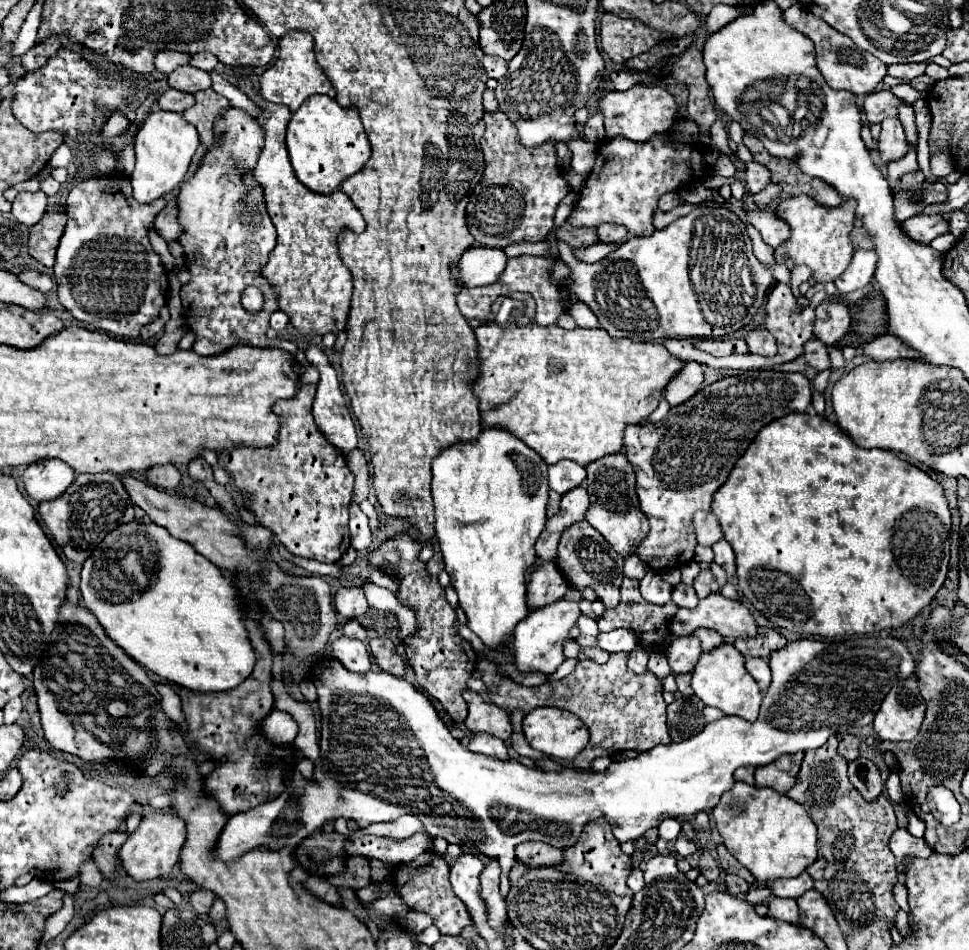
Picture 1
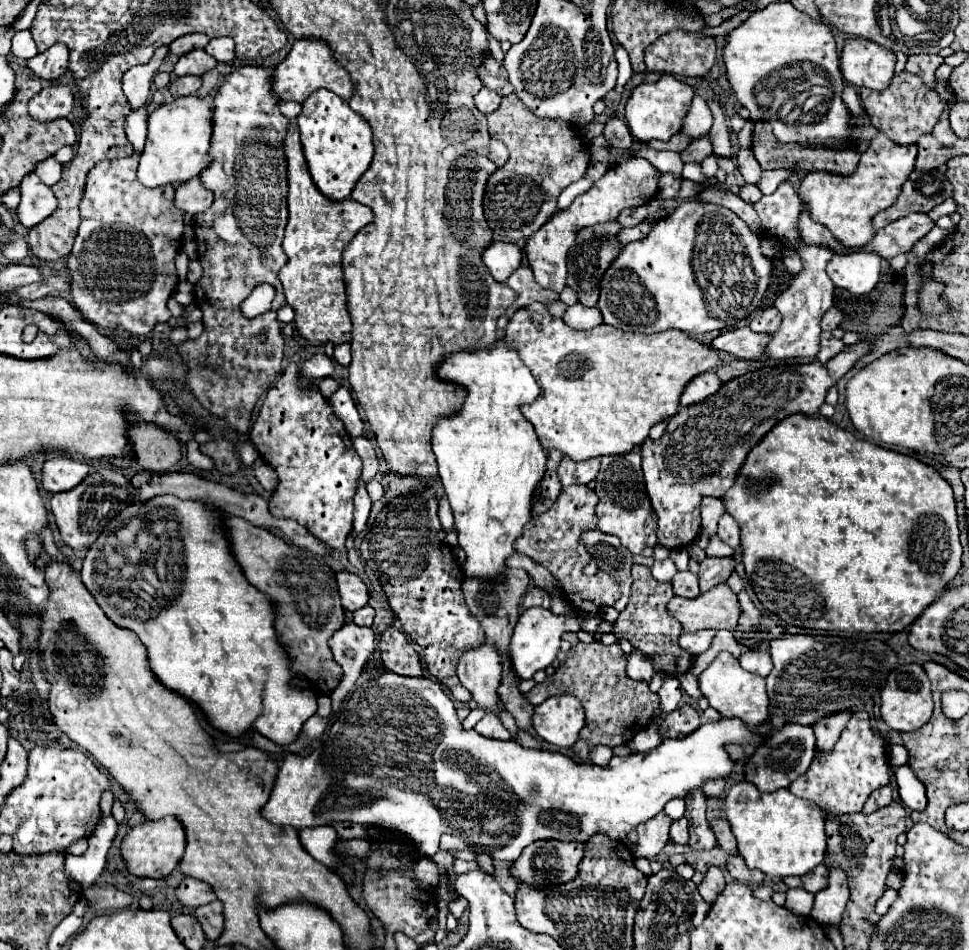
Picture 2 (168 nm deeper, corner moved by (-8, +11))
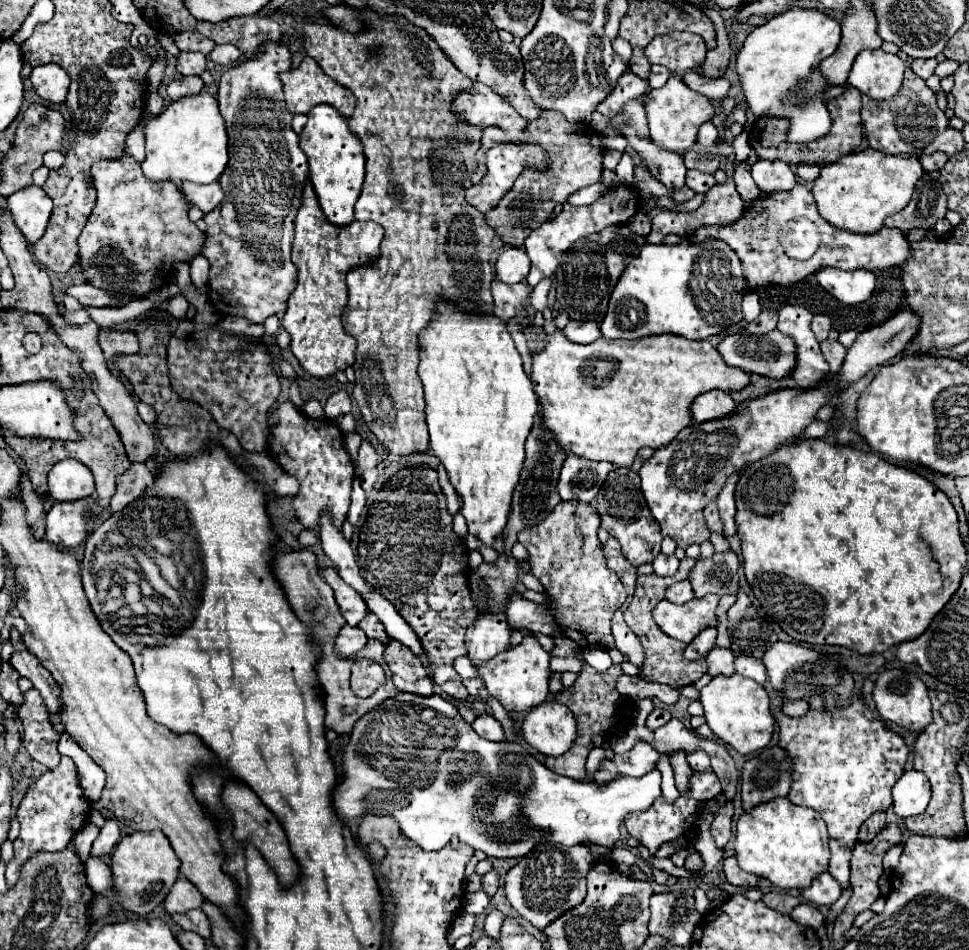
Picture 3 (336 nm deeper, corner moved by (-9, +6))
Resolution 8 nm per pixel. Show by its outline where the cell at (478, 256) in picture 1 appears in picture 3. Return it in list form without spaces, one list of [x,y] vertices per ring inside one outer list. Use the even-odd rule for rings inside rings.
[[[506,248],[496,262],[496,278],[506,284],[522,282],[528,276],[528,270],[530,260],[522,248]]]

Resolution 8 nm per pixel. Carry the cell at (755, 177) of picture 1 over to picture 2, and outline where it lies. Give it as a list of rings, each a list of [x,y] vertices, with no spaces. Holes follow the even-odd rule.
[[[741,149],[737,153],[737,167],[739,167],[739,173],[743,175],[745,183],[759,183],[763,169],[751,149]]]

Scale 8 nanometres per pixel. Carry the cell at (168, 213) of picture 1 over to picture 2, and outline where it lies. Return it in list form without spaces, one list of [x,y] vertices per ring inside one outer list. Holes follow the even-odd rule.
[[[197,177],[181,183],[175,191],[175,207],[189,215],[203,213],[205,209],[211,207],[211,203],[213,203],[213,193],[201,187],[201,181]]]

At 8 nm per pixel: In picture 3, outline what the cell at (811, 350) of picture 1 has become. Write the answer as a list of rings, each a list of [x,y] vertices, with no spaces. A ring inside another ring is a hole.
[[[830,340],[820,342],[820,350],[822,350],[826,362],[830,364],[830,370],[834,374],[838,374],[842,370],[842,364],[844,364],[844,358],[846,358],[848,350],[840,342],[830,342]]]

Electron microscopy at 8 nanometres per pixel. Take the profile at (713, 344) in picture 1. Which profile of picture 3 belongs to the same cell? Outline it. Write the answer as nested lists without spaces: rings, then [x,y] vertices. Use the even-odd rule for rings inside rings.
[[[772,330],[766,336],[750,336],[750,334],[726,336],[718,344],[718,352],[722,354],[726,364],[730,364],[730,366],[742,368],[744,372],[750,372],[750,374],[760,374],[760,376],[778,378],[778,380],[790,376],[790,372],[794,370],[794,364],[796,364],[794,340],[790,340],[790,336],[786,336],[778,330]]]

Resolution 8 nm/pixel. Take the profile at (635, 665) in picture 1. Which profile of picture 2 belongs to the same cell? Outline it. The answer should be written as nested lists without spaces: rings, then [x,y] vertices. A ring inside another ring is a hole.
[[[631,651],[629,655],[629,665],[627,665],[627,675],[631,679],[639,679],[639,681],[649,681],[653,677],[653,663],[649,663],[649,659],[645,659],[645,655],[641,655],[641,651]]]

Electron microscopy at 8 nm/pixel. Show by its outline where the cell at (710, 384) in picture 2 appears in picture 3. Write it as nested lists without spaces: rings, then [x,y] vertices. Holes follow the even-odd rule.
[[[722,390],[706,392],[698,396],[692,404],[692,416],[696,424],[702,424],[706,420],[720,420],[722,416],[730,416],[734,412],[738,412],[734,400]]]

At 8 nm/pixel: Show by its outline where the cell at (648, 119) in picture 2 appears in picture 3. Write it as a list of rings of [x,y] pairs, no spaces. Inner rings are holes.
[[[672,74],[660,90],[652,90],[644,98],[644,106],[646,106],[646,114],[648,114],[648,124],[650,124],[650,138],[658,146],[674,150],[674,152],[682,152],[682,150],[692,148],[698,138],[698,128],[704,122],[712,120],[712,116],[714,116],[712,102],[706,96],[690,90],[682,82],[682,78],[672,76]]]

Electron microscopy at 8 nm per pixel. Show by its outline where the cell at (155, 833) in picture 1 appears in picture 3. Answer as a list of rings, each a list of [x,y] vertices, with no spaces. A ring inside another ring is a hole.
[[[160,830],[152,832],[134,832],[130,836],[124,836],[112,858],[110,858],[110,870],[114,878],[114,894],[116,902],[138,916],[150,914],[170,892],[172,884],[178,878],[180,870],[180,860],[174,854],[168,838]]]

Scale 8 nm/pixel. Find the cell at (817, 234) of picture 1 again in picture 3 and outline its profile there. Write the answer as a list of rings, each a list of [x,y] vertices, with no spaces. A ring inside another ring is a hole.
[[[864,150],[842,156],[842,160],[822,166],[812,194],[818,204],[818,212],[832,226],[844,228],[856,234],[878,232],[884,226],[884,218],[900,212],[914,192],[914,184],[924,174],[918,156],[910,154],[884,154],[878,150]]]

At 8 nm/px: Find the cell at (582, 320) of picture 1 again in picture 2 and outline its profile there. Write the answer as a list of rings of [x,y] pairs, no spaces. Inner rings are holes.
[[[575,303],[575,305],[567,307],[563,321],[567,325],[571,325],[573,329],[591,329],[591,327],[601,325],[603,317],[601,317],[601,311],[597,307],[591,309],[591,307],[585,307],[581,303]]]

